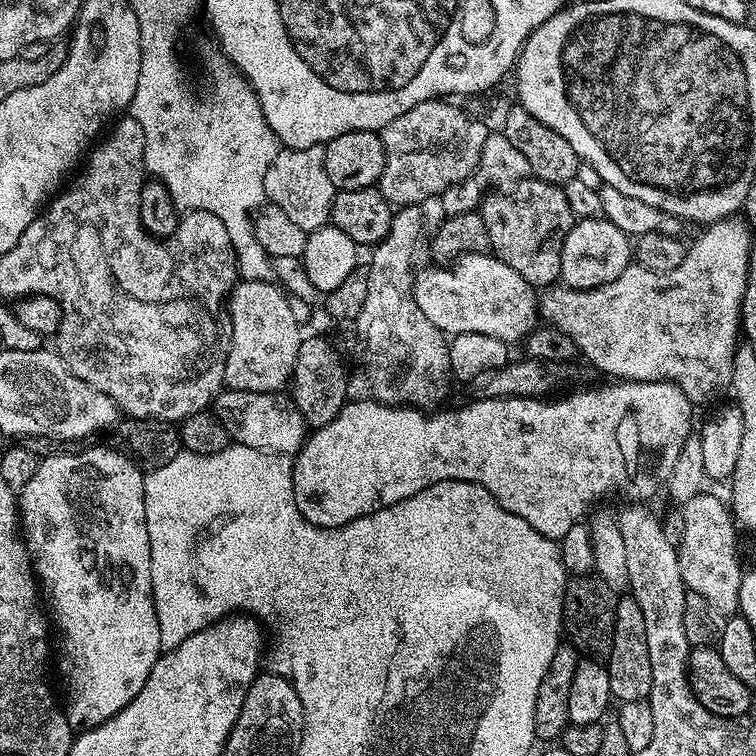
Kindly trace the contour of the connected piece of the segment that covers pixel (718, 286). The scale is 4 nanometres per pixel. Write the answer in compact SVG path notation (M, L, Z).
M729 218L726 220L717 220L703 229L704 232L697 238L693 244L690 244L686 258L682 258L682 266L674 266L674 270L665 272L655 272L646 270L641 264L635 262L626 266L626 270L608 285L598 286L594 289L574 289L567 286L556 286L551 290L545 291L538 300L538 312L541 317L544 316L549 325L562 334L566 334L574 342L577 353L581 357L585 356L594 367L600 372L605 372L605 377L622 380L641 380L650 382L651 380L670 380L686 394L686 398L692 405L708 404L715 396L720 396L729 391L730 388L730 370L734 370L734 354L736 345L741 343L742 333L740 331L740 307L742 298L746 294L746 274L748 273L748 255L750 246L754 242L754 233L748 228L748 221L744 218Z

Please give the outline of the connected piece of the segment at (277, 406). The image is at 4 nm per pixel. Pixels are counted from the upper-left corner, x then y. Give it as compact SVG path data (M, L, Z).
M224 390L214 401L214 412L220 417L229 437L237 444L291 457L306 443L306 421L303 414L287 395L280 392Z

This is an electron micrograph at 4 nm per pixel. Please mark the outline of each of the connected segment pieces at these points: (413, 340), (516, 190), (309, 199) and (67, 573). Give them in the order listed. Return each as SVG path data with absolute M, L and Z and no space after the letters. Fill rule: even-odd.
M431 196L430 198L426 198L422 202L414 202L413 204L405 204L405 205L403 205L403 207L401 207L399 209L399 211L397 211L395 213L395 215L393 215L392 225L390 226L390 230L386 234L386 238L382 238L380 240L380 243L375 245L375 247L373 247L371 249L372 264L369 263L367 265L368 281L370 282L370 290L366 290L366 302L362 302L362 306L360 307L359 312L355 313L354 320L356 320L357 330L360 331L360 340L361 340L362 343L364 343L365 350L368 351L368 384L369 384L370 387L372 387L371 395L373 397L375 397L375 399L379 400L380 403L382 403L382 404L386 404L386 405L389 405L389 406L411 406L411 407L418 408L418 409L421 409L421 410L428 410L428 409L431 409L433 406L436 406L436 405L431 406L431 404L438 403L439 400L442 399L443 396L446 395L447 392L448 392L448 380L450 381L450 354L448 353L449 337L442 330L438 330L438 326L434 326L434 322L430 322L430 318L426 318L426 314L422 314L422 310L418 310L418 306L416 305L416 300L412 296L412 285L414 283L414 277L415 277L415 275L418 271L418 265L416 265L416 263L419 262L420 255L422 255L423 252L426 252L426 249L429 247L429 245L431 245L432 236L442 226L442 222L444 221L445 218L446 217L445 217L444 211L442 210L442 202L440 201L439 196Z
M535 178L519 180L507 190L485 196L478 211L486 222L491 255L506 262L510 270L518 270L537 290L547 289L561 279L563 243L574 223L563 187Z
M321 146L284 148L274 162L270 162L270 170L266 170L265 201L273 208L285 211L290 222L306 233L317 232L329 223L337 191L326 174L326 158Z
M92 448L89 452L78 453L77 456L45 455L37 463L34 478L30 478L30 482L26 482L26 486L18 493L18 519L22 529L22 539L32 561L34 575L46 597L47 607L48 604L52 607L51 619L54 621L55 631L57 628L64 635L64 652L68 655L66 715L68 725L73 730L98 726L114 718L118 710L134 702L138 690L146 686L146 678L150 678L150 670L154 670L154 662L162 655L158 638L158 618L152 601L152 583L150 582L150 538L146 534L146 510L144 509L145 473L123 451L112 448Z

